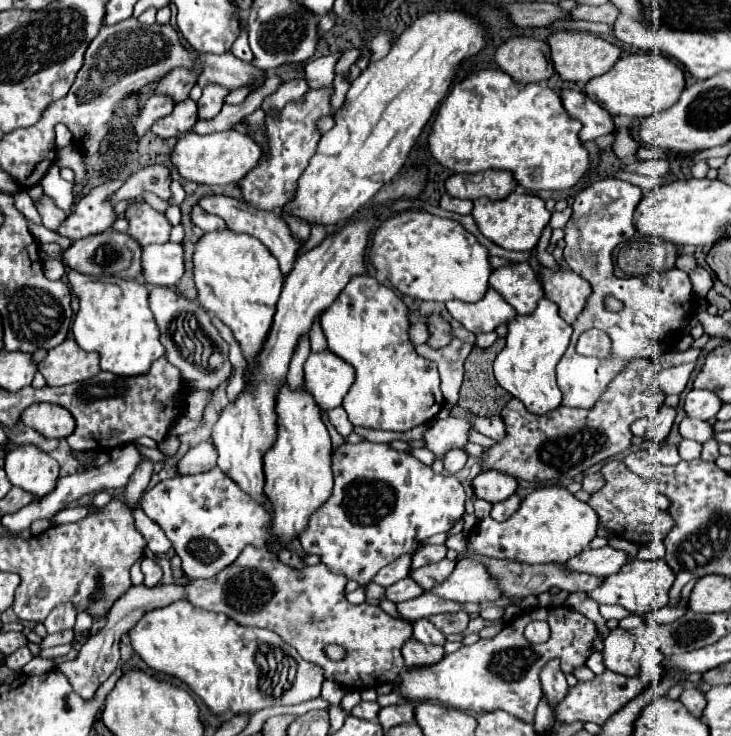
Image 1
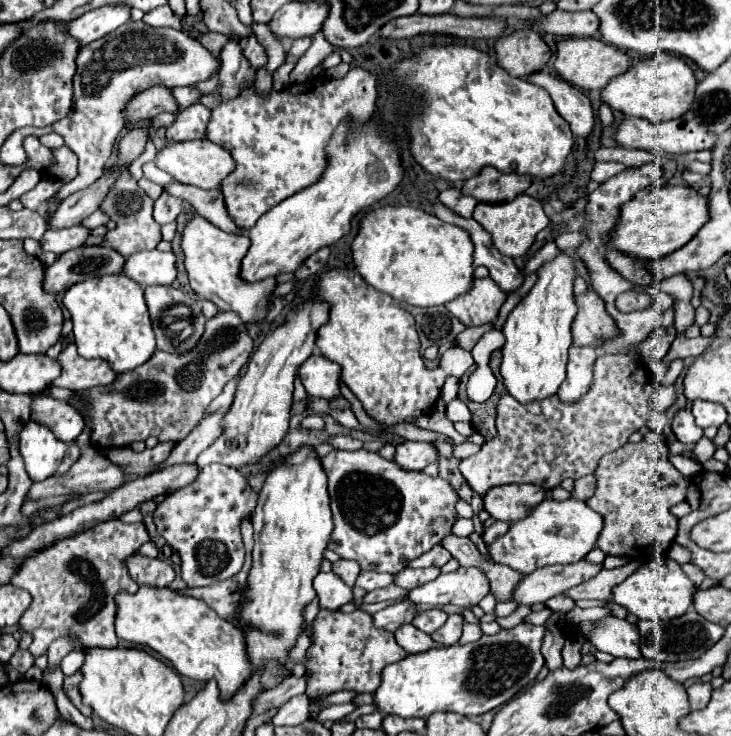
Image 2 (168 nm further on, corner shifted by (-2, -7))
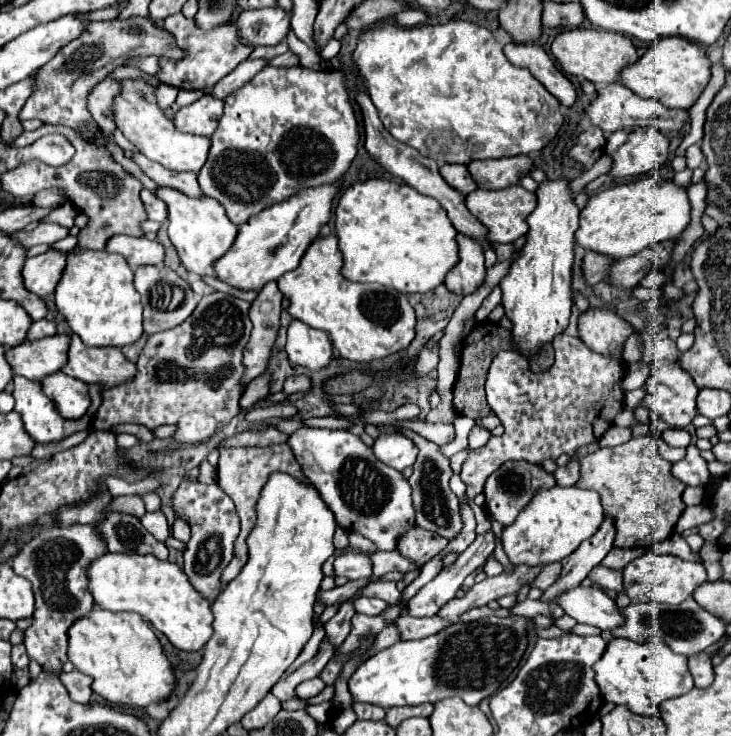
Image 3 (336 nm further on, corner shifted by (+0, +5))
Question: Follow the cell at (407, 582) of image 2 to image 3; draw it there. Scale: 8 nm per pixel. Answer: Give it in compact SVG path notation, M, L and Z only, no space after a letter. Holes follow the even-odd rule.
M376 550L370 554L370 560L374 566L374 576L378 576L378 578L382 578L386 572L392 572L392 570L408 572L408 570L416 568L410 560L402 560L402 556L396 550L394 552L378 552Z

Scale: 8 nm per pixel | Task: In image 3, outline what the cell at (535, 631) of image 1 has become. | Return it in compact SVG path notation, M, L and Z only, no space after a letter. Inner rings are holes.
M606 518L604 524L598 528L598 532L590 538L590 540L584 540L578 550L570 556L566 556L562 560L562 574L560 578L542 594L542 600L550 604L550 600L558 594L558 592L564 592L564 590L570 590L574 586L578 586L588 574L590 570L602 562L602 558L612 550L612 544L614 544L614 520L612 518Z

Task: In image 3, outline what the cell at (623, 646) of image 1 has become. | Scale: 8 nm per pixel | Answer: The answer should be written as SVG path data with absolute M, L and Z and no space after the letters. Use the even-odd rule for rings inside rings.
M576 586L558 594L556 602L576 622L598 626L600 630L612 630L624 622L616 602L600 588Z

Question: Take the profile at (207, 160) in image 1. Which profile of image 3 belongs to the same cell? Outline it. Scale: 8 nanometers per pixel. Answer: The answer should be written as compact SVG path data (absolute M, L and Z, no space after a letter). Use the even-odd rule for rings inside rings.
M120 80L120 94L114 98L114 108L112 108L116 128L122 130L122 134L138 148L138 152L142 152L150 160L160 162L170 170L200 172L200 168L208 158L210 140L204 136L178 132L172 120L168 120L164 112L160 112L154 92L156 88L146 80ZM142 118L146 120L142 122Z

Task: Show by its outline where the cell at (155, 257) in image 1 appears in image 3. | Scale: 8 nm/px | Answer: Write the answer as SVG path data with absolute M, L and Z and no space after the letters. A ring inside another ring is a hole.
M122 234L112 236L106 242L106 252L116 252L124 256L132 270L136 270L138 266L146 266L146 264L158 266L164 260L164 248L156 240L122 236Z

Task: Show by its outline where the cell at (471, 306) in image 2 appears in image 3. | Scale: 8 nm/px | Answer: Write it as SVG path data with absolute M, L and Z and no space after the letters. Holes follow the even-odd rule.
M458 232L458 264L446 274L446 288L454 294L472 294L486 276L484 248L472 236Z

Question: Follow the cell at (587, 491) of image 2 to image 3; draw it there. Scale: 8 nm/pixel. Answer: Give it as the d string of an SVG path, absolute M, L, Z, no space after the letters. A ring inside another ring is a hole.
M570 460L566 466L558 466L558 470L554 472L554 478L560 486L574 486L578 482L580 476L580 464Z

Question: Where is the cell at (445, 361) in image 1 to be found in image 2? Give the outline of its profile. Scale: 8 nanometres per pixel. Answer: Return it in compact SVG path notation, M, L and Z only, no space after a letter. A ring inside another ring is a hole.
M486 324L484 328L466 328L462 334L456 336L456 342L458 342L460 348L464 348L464 350L470 352L476 346L476 342L480 340L480 336L484 332L488 332L488 330L492 330L492 324Z

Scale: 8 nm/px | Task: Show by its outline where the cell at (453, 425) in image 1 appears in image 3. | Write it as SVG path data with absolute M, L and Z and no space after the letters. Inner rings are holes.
M382 434L376 438L372 452L376 456L376 460L384 462L386 466L402 472L404 468L412 466L418 454L418 448L414 446L414 442L410 438L406 438L404 434Z

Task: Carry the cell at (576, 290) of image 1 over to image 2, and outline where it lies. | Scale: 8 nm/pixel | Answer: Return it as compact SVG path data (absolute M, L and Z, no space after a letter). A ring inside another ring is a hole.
M594 290L576 294L576 306L578 314L572 322L574 346L588 346L594 342L602 344L618 334L616 324L604 310L604 300Z

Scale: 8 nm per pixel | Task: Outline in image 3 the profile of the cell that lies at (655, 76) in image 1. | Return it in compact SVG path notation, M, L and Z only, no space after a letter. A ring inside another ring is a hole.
M668 36L656 40L638 62L622 70L618 82L626 84L634 94L642 98L654 98L664 106L688 110L704 92L710 76L710 60L704 46L694 44L686 38Z

